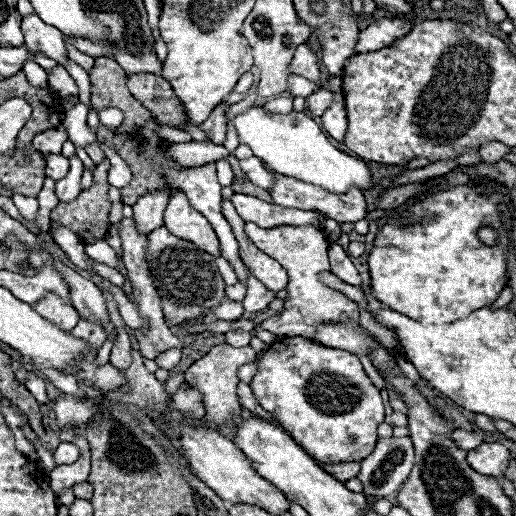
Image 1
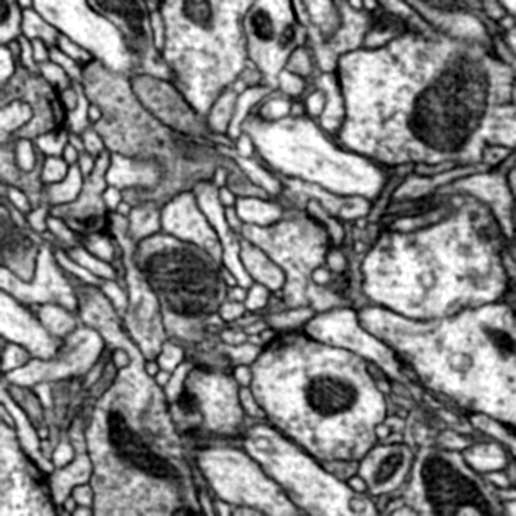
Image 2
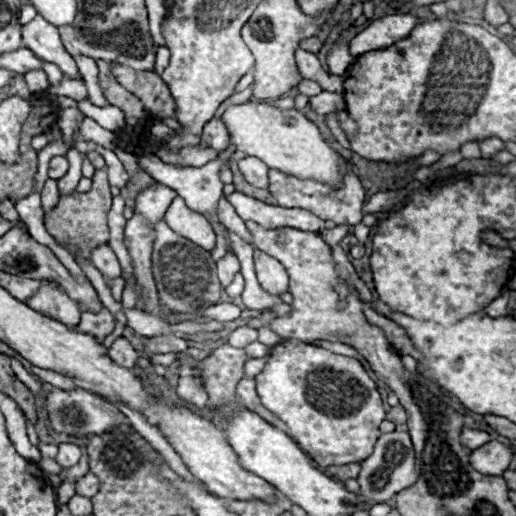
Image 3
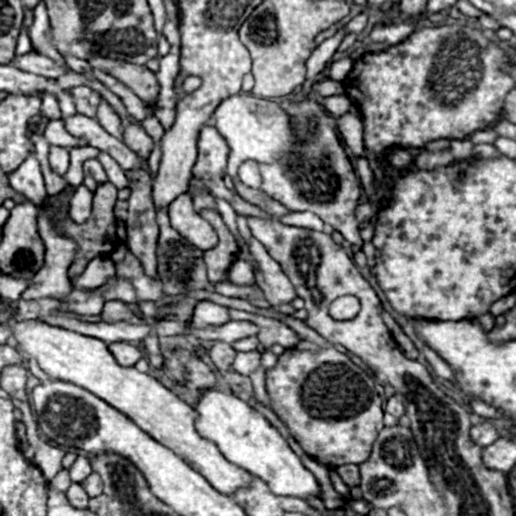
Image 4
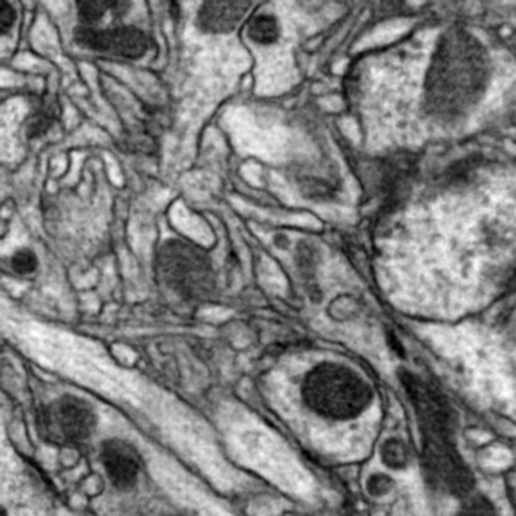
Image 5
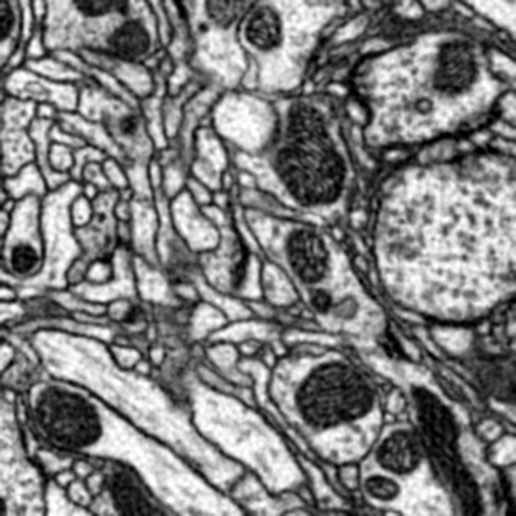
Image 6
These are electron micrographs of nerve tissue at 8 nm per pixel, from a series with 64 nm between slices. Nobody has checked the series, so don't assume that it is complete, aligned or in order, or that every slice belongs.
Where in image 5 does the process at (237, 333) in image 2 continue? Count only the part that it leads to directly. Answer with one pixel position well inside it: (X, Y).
(251, 339)

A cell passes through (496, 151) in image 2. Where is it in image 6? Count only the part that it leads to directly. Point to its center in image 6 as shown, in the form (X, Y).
(481, 138)

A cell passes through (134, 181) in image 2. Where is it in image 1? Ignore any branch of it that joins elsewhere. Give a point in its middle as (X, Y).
(120, 174)

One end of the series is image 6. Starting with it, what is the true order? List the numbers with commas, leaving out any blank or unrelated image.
6, 4, 5, 3, 1, 2

